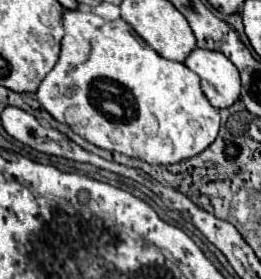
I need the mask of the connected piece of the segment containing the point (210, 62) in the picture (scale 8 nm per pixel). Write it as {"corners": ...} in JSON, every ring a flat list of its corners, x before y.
{"corners":[[194,49,184,65,192,69,202,81,202,93,216,107,224,109,240,97,240,75,228,57,218,51]]}

